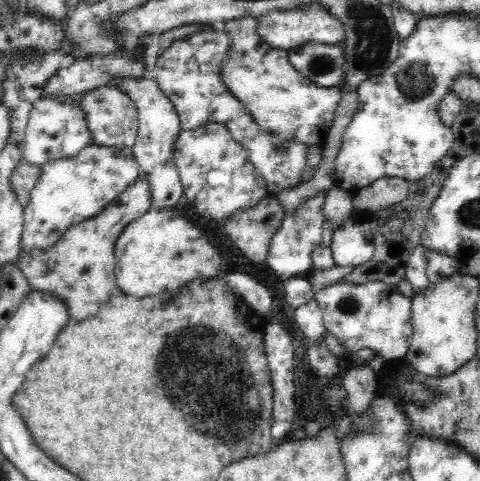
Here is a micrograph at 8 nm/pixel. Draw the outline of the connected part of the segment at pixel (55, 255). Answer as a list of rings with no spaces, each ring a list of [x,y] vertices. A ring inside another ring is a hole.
[[[140,173],[123,193],[120,193],[102,212],[68,228],[60,242],[46,252],[38,250],[22,253],[17,266],[27,278],[31,291],[48,292],[68,306],[68,318],[76,322],[95,317],[102,306],[108,305],[111,295],[118,289],[115,279],[116,256],[114,248],[122,230],[136,218],[144,216],[150,208],[150,185],[146,174]]]

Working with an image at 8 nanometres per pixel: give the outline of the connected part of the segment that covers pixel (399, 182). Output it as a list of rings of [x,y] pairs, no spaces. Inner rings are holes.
[[[398,176],[378,178],[354,194],[352,206],[363,215],[378,213],[407,198],[410,186],[404,178]]]

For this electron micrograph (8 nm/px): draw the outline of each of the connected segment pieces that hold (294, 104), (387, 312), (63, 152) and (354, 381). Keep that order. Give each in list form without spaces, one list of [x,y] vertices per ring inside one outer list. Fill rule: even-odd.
[[[254,17],[232,19],[227,22],[225,31],[231,38],[231,45],[220,71],[222,82],[228,92],[243,103],[259,130],[275,134],[282,140],[322,144],[332,126],[336,105],[344,94],[341,87],[324,88],[304,78],[290,64],[287,50],[270,46],[258,35]]]
[[[368,281],[364,284],[337,282],[316,292],[315,300],[322,311],[326,330],[330,331],[338,339],[338,342],[346,347],[348,354],[369,349],[370,352],[381,356],[386,361],[400,361],[406,357],[413,335],[413,326],[411,325],[412,300],[402,296],[396,285],[390,285],[384,281]]]
[[[72,96],[40,98],[30,111],[24,137],[23,159],[36,166],[44,166],[49,160],[76,156],[84,147],[92,144],[91,134],[83,110]]]
[[[362,365],[350,369],[344,374],[341,384],[346,391],[346,399],[348,399],[346,413],[350,417],[355,417],[369,409],[377,390],[377,376],[370,366]]]

